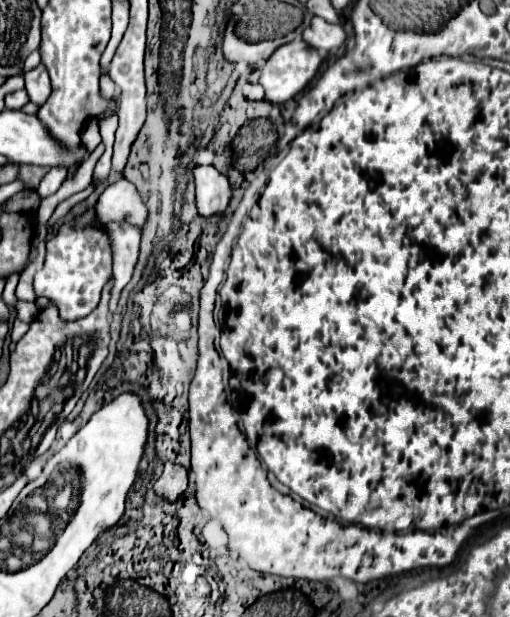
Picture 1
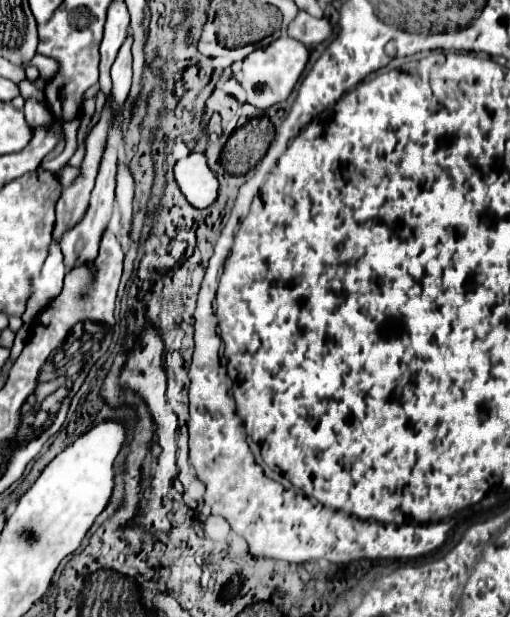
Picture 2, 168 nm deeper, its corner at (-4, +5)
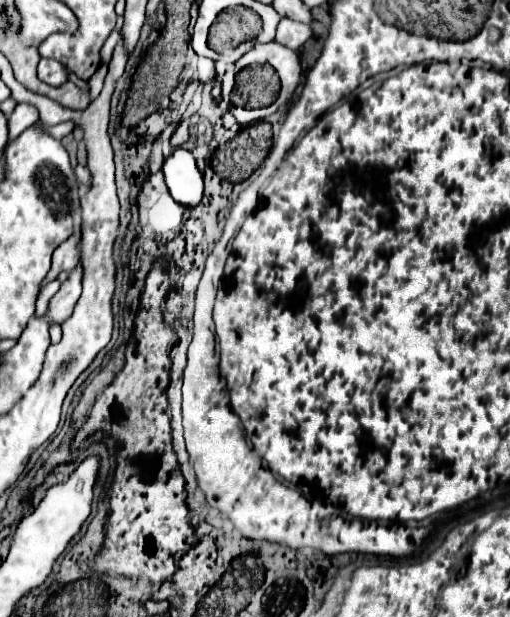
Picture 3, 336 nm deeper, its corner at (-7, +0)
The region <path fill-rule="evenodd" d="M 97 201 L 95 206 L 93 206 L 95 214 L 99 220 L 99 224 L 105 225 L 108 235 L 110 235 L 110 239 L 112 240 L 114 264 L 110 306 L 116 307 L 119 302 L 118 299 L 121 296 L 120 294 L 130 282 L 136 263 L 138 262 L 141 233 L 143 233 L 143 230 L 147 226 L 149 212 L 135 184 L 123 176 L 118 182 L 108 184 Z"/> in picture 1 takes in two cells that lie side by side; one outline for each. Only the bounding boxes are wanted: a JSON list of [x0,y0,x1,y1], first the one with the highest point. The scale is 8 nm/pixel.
[[95,176,148,233],[105,223,141,307]]

